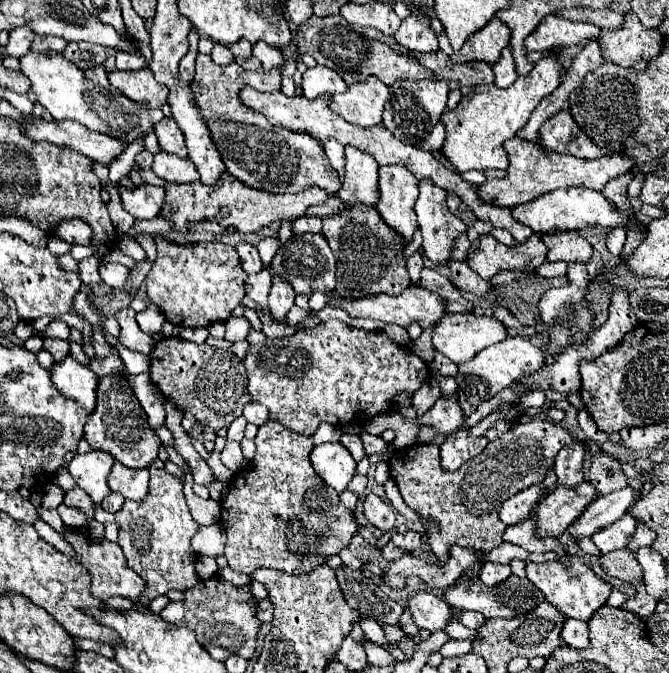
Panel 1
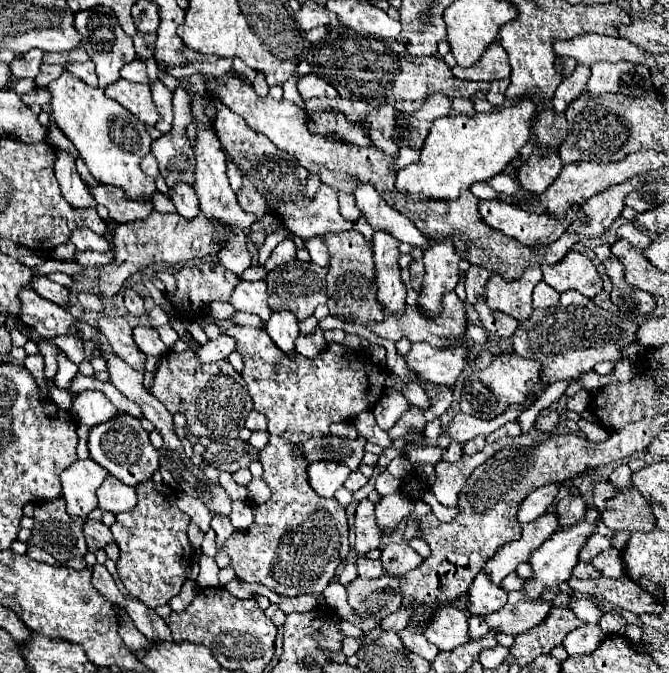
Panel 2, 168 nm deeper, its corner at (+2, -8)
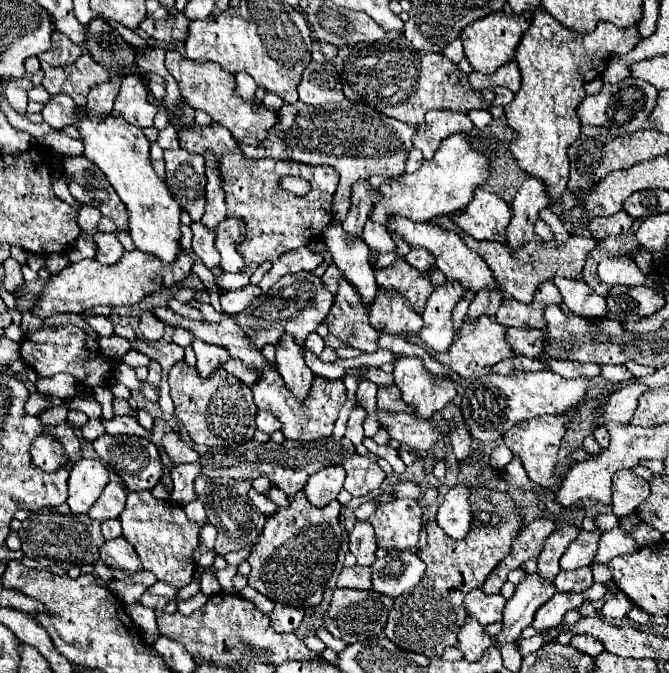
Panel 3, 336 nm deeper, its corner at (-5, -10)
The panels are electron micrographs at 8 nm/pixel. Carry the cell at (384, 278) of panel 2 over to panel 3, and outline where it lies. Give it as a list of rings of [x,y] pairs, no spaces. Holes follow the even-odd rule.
[[[378,287],[378,293],[376,293],[372,309],[370,309],[370,323],[380,333],[410,335],[410,333],[420,331],[422,317],[410,307],[410,303],[408,303],[408,299],[404,299],[404,295],[400,295],[400,293],[388,295],[388,291],[384,287]]]

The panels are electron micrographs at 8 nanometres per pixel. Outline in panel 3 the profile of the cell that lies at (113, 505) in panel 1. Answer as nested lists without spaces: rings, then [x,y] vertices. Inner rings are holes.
[[[108,519],[108,521],[102,521],[102,533],[106,539],[116,539],[122,535],[122,527],[120,527],[120,521],[118,519]]]

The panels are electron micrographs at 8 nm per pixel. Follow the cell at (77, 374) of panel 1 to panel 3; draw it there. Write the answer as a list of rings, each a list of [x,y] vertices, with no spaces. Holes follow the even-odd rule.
[[[114,415],[112,419],[102,419],[102,425],[106,429],[106,433],[110,435],[138,435],[138,437],[150,437],[150,433],[138,423],[136,417],[120,417],[120,415]]]

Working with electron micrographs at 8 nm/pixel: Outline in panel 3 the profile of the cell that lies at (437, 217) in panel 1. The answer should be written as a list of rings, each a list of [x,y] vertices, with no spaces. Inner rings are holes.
[[[446,281],[444,285],[434,287],[432,295],[426,301],[426,309],[422,313],[424,327],[420,337],[434,351],[446,351],[454,337],[452,327],[452,309],[464,297],[464,289],[460,281]]]

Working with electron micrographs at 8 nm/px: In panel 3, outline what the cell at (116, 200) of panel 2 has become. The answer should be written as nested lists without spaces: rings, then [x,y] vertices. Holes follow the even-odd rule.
[[[66,157],[62,167],[70,193],[76,201],[98,207],[104,217],[128,231],[128,209],[120,203],[120,199],[116,199],[112,185],[104,179],[104,175],[100,175],[100,171],[96,171],[96,167],[92,167],[92,163],[88,163],[86,157]]]

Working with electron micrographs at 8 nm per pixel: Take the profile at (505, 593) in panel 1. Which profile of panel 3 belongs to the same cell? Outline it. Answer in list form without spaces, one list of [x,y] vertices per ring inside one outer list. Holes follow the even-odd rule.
[[[556,593],[548,603],[544,603],[536,611],[532,627],[538,633],[544,633],[544,631],[560,625],[564,615],[566,615],[566,611],[570,611],[574,607],[580,607],[582,601],[584,601],[584,597],[580,593]]]

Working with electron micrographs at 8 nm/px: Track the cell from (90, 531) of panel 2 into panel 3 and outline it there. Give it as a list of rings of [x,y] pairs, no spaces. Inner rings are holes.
[[[110,539],[100,547],[100,559],[108,565],[108,567],[118,567],[124,571],[140,571],[140,559],[134,551],[134,547],[124,539]]]

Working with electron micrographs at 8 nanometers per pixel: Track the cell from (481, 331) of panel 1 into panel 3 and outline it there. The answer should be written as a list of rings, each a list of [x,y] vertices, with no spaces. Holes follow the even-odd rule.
[[[400,357],[394,363],[394,381],[402,391],[402,399],[406,403],[412,403],[412,407],[416,407],[416,415],[420,417],[432,417],[432,413],[436,409],[444,409],[446,405],[450,405],[456,399],[456,381],[448,375],[436,375],[430,373],[420,357]]]

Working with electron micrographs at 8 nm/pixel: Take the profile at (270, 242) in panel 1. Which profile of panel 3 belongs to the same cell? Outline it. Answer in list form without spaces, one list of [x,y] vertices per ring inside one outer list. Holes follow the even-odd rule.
[[[224,273],[220,279],[218,279],[218,285],[222,285],[224,289],[238,289],[238,287],[244,287],[250,283],[250,275],[246,273],[238,273],[238,275],[232,275],[232,273]]]

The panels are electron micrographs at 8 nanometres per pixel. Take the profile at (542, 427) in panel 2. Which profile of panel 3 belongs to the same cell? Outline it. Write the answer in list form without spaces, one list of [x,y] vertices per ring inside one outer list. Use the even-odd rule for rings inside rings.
[[[544,415],[544,417],[530,419],[530,421],[522,421],[504,433],[504,443],[512,449],[514,455],[522,457],[522,463],[530,481],[542,487],[560,487],[560,479],[554,477],[552,469],[556,465],[560,441],[566,435],[568,427],[570,427],[570,419],[566,415]]]

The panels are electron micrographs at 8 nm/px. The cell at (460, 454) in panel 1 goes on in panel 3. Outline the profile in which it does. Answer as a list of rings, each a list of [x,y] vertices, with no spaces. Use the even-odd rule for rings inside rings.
[[[454,485],[446,493],[444,503],[438,507],[436,521],[452,539],[464,539],[464,535],[470,531],[470,523],[472,523],[470,493],[472,491],[474,487],[470,485]]]

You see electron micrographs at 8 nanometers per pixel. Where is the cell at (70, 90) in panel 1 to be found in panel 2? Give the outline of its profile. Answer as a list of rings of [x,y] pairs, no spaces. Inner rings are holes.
[[[63,73],[47,89],[53,95],[53,121],[77,147],[91,177],[101,185],[121,187],[133,201],[153,201],[157,193],[155,181],[139,169],[141,159],[151,151],[151,137],[145,125],[117,101],[107,99],[99,87],[89,87],[71,73]]]

